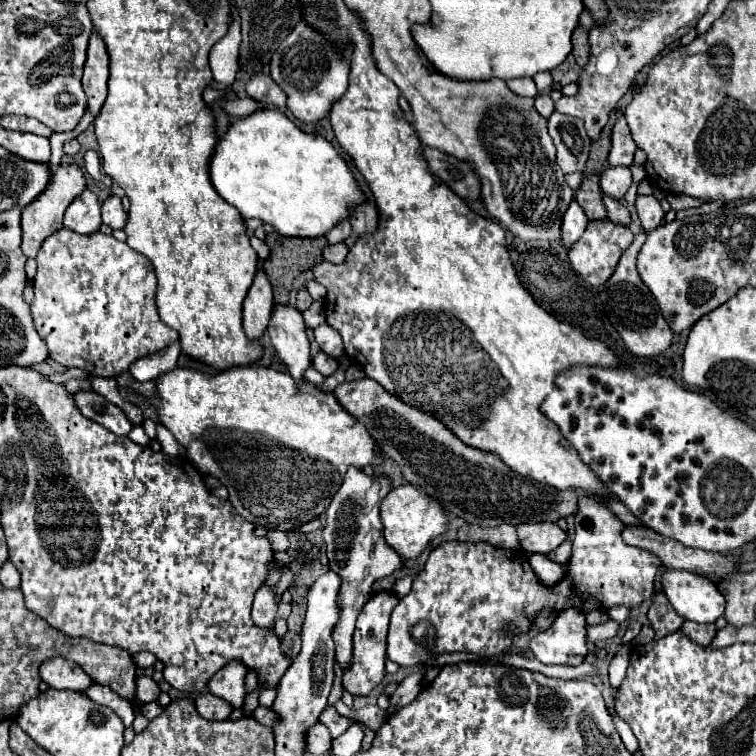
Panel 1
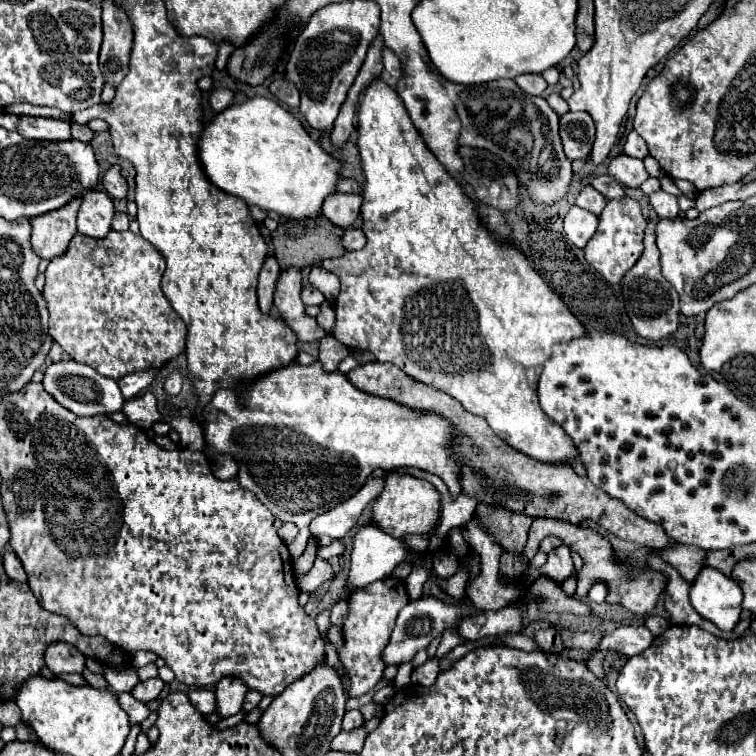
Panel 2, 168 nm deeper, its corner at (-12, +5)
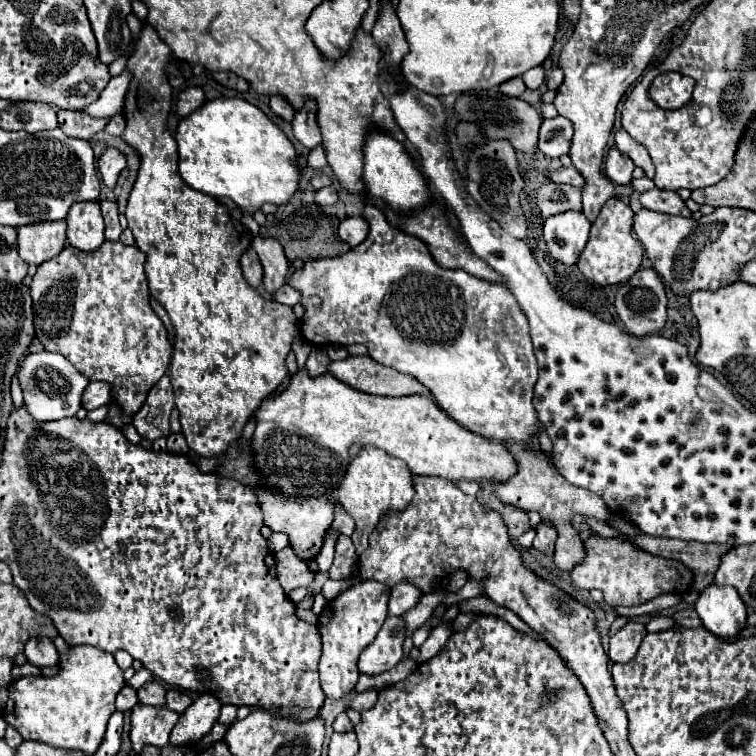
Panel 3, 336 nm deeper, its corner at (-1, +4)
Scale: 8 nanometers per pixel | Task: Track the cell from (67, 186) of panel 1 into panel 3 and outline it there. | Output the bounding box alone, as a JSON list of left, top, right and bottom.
[19,221,65,265]

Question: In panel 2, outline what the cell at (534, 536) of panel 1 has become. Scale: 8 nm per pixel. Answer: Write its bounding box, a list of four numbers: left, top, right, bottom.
[524,518,666,614]

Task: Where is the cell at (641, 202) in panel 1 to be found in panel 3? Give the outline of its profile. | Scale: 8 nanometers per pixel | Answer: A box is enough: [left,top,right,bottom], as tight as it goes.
[641,187,693,217]

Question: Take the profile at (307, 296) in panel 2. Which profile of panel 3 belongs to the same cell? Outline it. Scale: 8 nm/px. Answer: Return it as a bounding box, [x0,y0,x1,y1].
[273,285,299,307]

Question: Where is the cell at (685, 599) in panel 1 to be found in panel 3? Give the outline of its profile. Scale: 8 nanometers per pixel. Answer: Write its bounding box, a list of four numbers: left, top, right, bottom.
[695,585,747,637]

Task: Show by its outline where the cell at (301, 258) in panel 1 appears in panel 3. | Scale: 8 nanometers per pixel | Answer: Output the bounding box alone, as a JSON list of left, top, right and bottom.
[269,205,351,261]

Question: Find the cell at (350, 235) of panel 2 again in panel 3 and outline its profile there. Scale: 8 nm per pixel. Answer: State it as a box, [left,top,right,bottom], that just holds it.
[339,217,369,247]

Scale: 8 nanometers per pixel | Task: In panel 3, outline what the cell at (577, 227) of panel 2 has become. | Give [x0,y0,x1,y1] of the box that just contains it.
[543,211,591,265]

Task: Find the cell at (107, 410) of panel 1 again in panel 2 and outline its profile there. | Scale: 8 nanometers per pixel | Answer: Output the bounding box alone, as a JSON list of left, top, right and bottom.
[44,360,124,416]

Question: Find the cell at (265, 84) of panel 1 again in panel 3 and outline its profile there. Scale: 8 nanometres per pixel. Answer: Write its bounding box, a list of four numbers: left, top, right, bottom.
[269,95,295,123]

